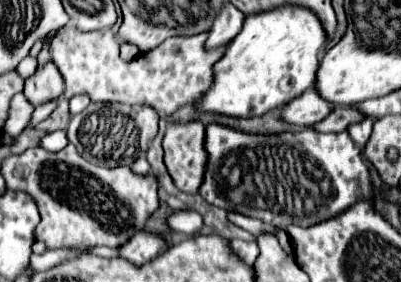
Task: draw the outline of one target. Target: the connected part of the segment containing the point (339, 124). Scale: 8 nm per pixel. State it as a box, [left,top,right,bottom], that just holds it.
[312,107,364,133]

